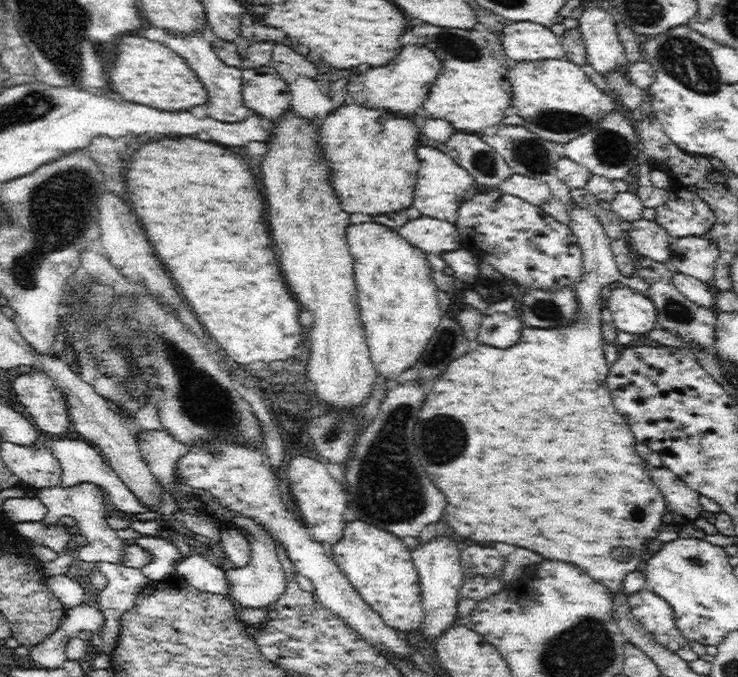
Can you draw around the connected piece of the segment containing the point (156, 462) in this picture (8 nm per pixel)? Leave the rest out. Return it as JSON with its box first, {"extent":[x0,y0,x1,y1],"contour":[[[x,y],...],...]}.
{"extent":[136,430,190,492],"contour":[[[142,430],[136,433],[144,461],[150,467],[158,484],[168,492],[176,492],[178,460],[190,452],[188,443],[180,442],[163,430]]]}

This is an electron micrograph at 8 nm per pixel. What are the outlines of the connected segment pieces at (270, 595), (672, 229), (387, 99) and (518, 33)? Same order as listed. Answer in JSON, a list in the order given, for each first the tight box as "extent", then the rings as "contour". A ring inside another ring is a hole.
[{"extent":[202,514,287,610],"contour":[[[232,514],[228,516],[227,526],[229,528],[237,528],[241,533],[246,535],[246,538],[252,545],[250,550],[250,562],[242,568],[230,566],[227,562],[214,557],[212,549],[202,554],[202,557],[206,558],[212,565],[220,567],[224,570],[226,580],[229,582],[229,595],[228,597],[234,601],[235,605],[239,608],[261,608],[266,610],[271,608],[274,602],[278,601],[278,598],[282,594],[286,593],[287,589],[287,575],[283,571],[281,562],[277,555],[277,543],[275,540],[265,531],[265,528],[261,524],[249,520],[245,516],[239,516],[239,514]]]},{"extent":[655,188,715,236],"contour":[[[666,188],[666,204],[656,208],[655,221],[669,232],[669,236],[701,236],[715,223],[712,209],[693,192],[680,190],[673,192]]]},{"extent":[348,44,442,116],"contour":[[[410,44],[410,46],[404,46],[404,50],[398,54],[398,58],[394,58],[394,62],[382,68],[372,68],[364,76],[352,80],[348,90],[358,104],[378,106],[389,112],[410,116],[428,98],[430,86],[440,76],[440,70],[442,70],[442,59],[438,55],[422,44]]]},{"extent":[500,21,565,62],"contour":[[[530,21],[511,22],[504,30],[500,30],[501,43],[505,52],[505,58],[518,62],[538,62],[538,60],[550,60],[552,58],[565,58],[561,37],[550,31],[548,26],[542,26]]]}]

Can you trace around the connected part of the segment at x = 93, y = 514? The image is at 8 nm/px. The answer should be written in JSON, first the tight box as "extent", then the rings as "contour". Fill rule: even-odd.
{"extent":[36,482,129,563],"contour":[[[82,482],[70,488],[36,490],[36,496],[44,503],[47,509],[42,520],[46,525],[53,525],[60,522],[65,516],[71,516],[77,522],[80,534],[86,536],[88,544],[78,548],[77,557],[80,560],[86,562],[122,563],[124,548],[126,548],[129,542],[126,539],[120,539],[116,530],[108,526],[102,493],[102,489],[97,484],[92,484],[91,482]]]}

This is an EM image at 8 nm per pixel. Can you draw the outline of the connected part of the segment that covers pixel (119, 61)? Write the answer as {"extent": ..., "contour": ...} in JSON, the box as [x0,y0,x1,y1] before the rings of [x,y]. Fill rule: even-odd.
{"extent":[110,36,208,110],"contour":[[[142,36],[122,38],[122,50],[118,52],[114,68],[110,70],[110,80],[114,90],[122,94],[124,100],[160,110],[186,110],[208,100],[204,83],[182,56],[178,56],[168,46],[162,46],[160,42],[152,42]]]}

